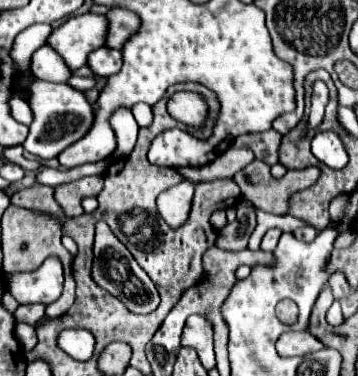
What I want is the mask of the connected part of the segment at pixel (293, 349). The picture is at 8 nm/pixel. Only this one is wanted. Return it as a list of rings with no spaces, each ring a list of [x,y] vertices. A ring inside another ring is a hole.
[[[287,331],[277,341],[277,353],[283,357],[307,355],[319,349],[323,349],[323,343],[319,343],[309,331]]]

